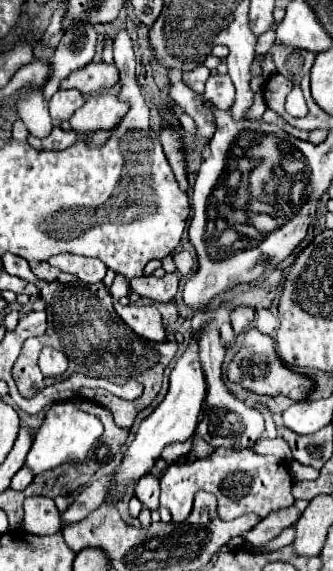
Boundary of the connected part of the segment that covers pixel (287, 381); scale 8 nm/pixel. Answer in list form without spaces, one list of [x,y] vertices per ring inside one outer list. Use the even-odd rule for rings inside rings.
[[[252,328],[244,334],[244,342],[228,366],[228,380],[240,384],[242,388],[246,388],[250,392],[264,394],[264,396],[284,394],[294,402],[304,400],[308,396],[308,392],[312,390],[312,382],[304,374],[296,374],[290,368],[286,368],[274,350],[274,340],[270,336],[258,332],[256,328]]]

